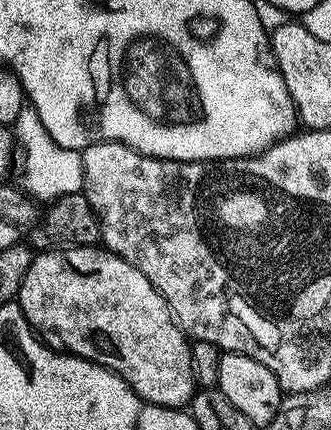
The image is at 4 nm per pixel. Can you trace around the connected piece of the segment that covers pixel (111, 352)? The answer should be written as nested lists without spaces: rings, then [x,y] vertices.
[[[67,246],[65,248],[50,248],[47,254],[35,253],[30,260],[28,272],[22,278],[22,283],[16,295],[18,307],[22,309],[22,316],[25,321],[29,322],[31,327],[44,339],[47,346],[67,354],[74,354],[77,358],[83,358],[89,362],[100,364],[104,368],[108,368],[112,373],[120,375],[133,390],[142,398],[143,402],[151,406],[172,406],[182,408],[189,403],[190,399],[196,393],[196,383],[194,380],[194,368],[192,366],[192,356],[190,355],[191,343],[188,341],[182,329],[174,321],[168,304],[160,296],[160,292],[156,292],[156,288],[152,288],[152,284],[148,280],[148,276],[144,276],[144,272],[140,272],[132,264],[128,264],[123,258],[110,253],[105,248],[98,246]]]

